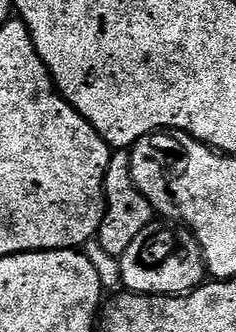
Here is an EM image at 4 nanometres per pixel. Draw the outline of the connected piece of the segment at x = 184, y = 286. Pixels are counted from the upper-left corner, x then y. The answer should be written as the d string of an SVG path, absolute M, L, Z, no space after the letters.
M151 225L132 240L132 245L120 256L121 286L135 295L189 295L207 282L206 262L202 259L200 245L189 229L165 231Z

